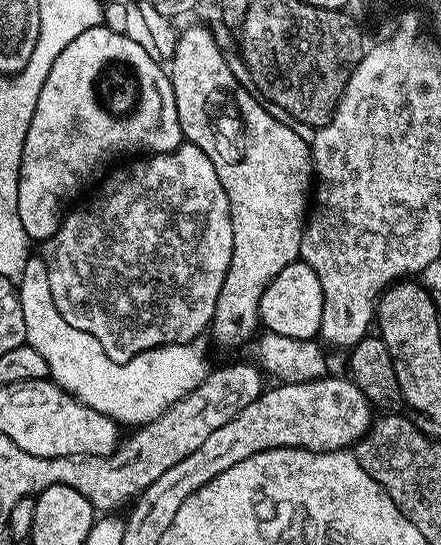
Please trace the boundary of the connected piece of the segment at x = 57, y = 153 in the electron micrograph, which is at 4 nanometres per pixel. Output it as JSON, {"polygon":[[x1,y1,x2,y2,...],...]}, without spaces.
{"polygon":[[104,24,96,25,86,33,82,33,64,47,59,58,52,64,52,69,44,82,43,90,40,91,39,104,36,105,35,115,32,116,31,129,28,131,27,139,24,140,24,151,22,161,22,179,20,182,20,192,18,195,18,214,20,223,24,223,26,236,34,243,45,243,62,225,62,218,66,204,78,193,78,184,85,177,90,177,94,169,102,165,110,157,110,153,134,153,130,155,155,155,157,153,170,153,175,147,183,144,182,128,180,119,174,112,174,88,165,72,158,73,159,62,152,56,149,48,142,49,139,44,126,37,124,33,112,31]]}

